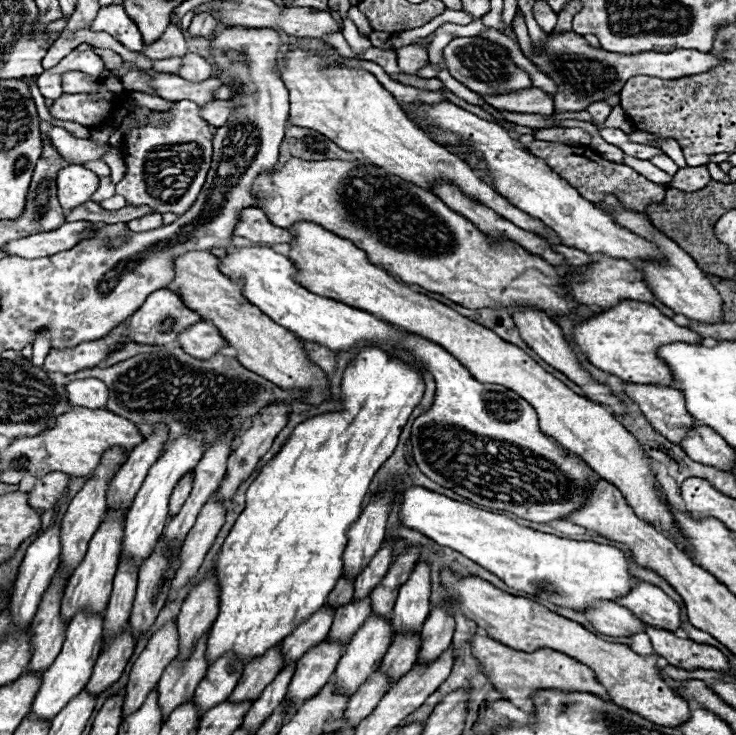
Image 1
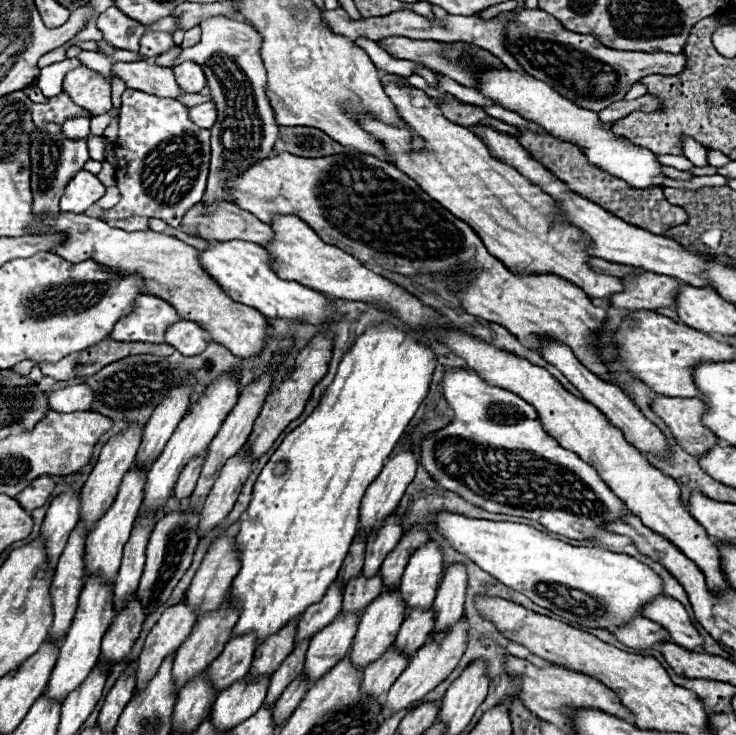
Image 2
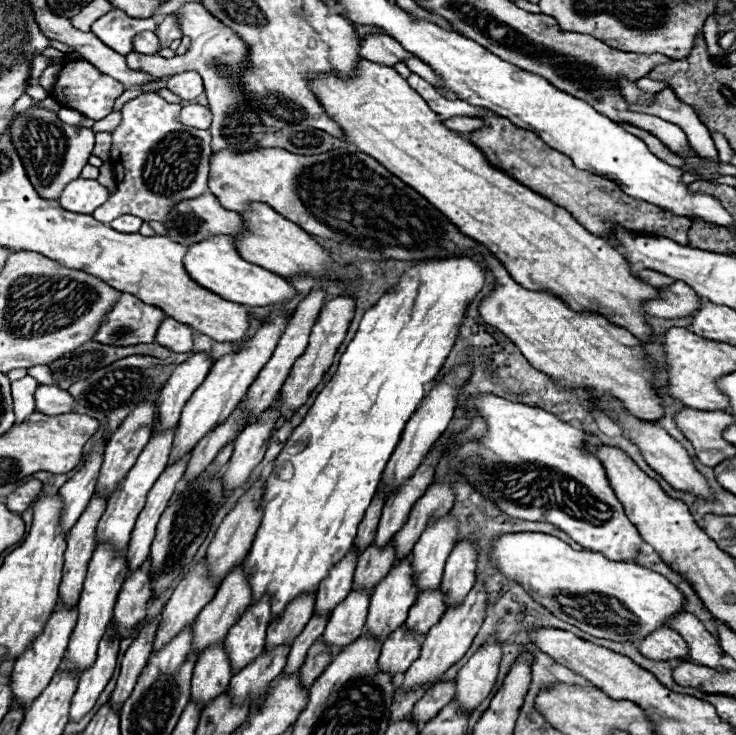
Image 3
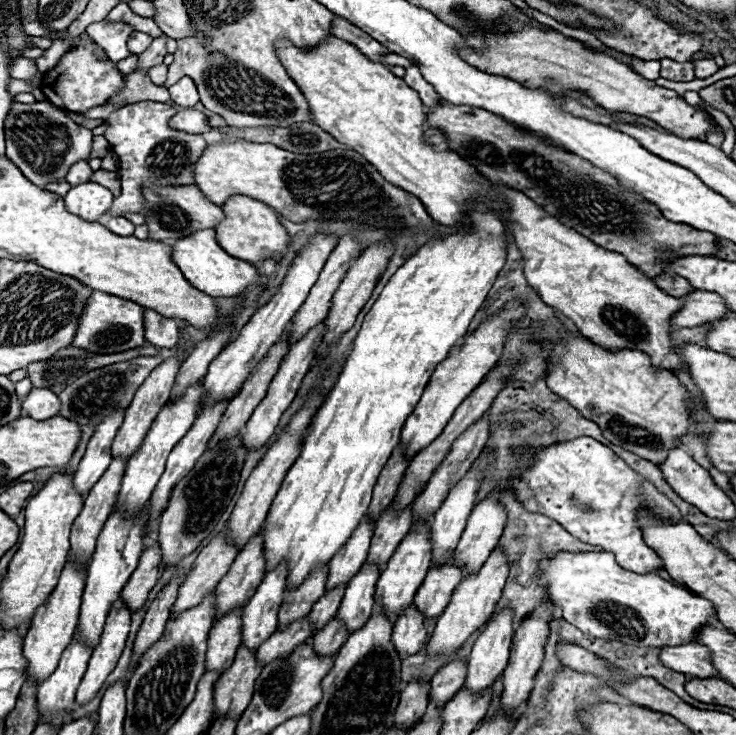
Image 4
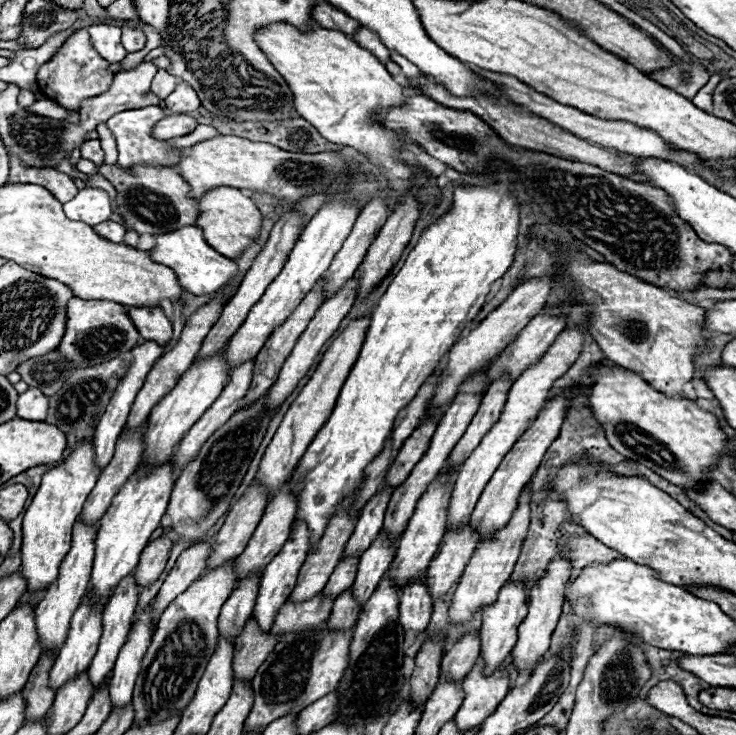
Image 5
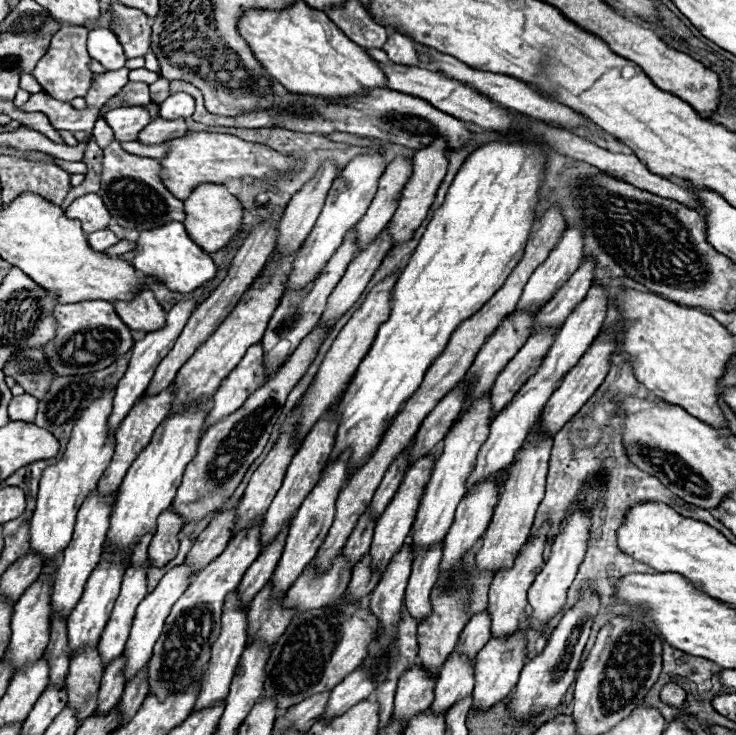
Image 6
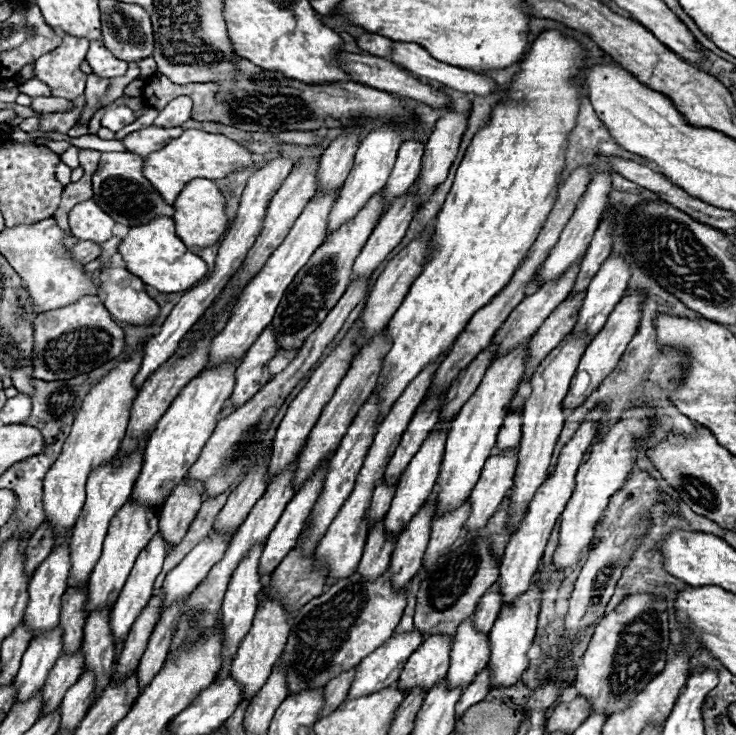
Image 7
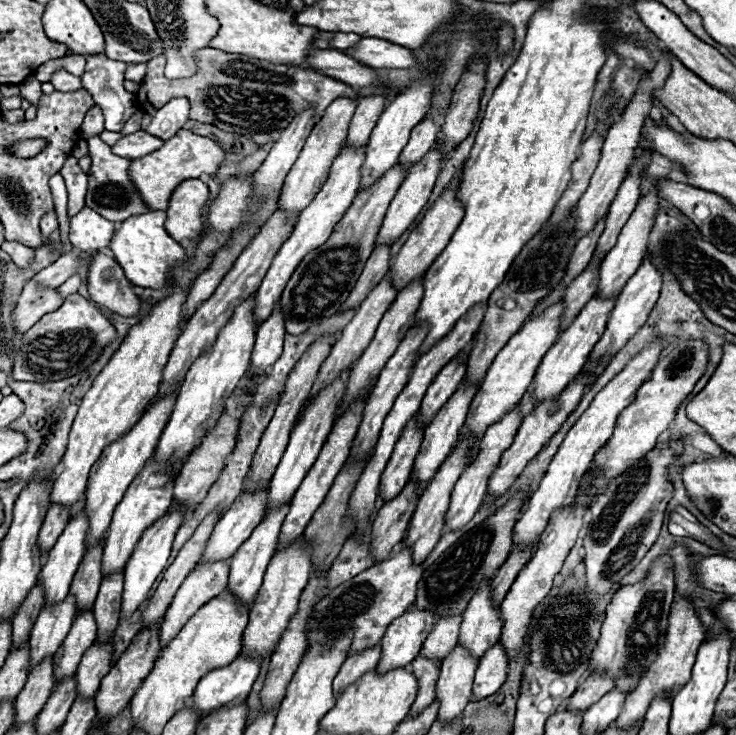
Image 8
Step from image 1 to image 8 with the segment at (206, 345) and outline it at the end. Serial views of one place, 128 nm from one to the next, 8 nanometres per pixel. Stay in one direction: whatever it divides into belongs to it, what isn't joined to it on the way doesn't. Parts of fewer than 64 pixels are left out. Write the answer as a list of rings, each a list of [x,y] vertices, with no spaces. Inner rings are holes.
[[[102,252],[90,256],[88,292],[96,304],[120,316],[134,316],[140,310],[140,302],[132,292],[132,284],[122,278],[122,268],[118,262],[114,262],[114,258]]]

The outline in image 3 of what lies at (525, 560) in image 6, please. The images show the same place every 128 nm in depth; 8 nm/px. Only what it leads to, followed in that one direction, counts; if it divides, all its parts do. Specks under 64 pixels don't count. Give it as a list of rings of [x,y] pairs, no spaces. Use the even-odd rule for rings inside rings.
[[[488,638],[470,656],[470,660],[462,666],[462,670],[458,672],[458,678],[456,678],[456,700],[462,704],[462,710],[474,710],[492,692],[492,688],[496,684],[496,678],[498,678],[498,670],[500,670],[500,660],[502,660],[500,640]]]

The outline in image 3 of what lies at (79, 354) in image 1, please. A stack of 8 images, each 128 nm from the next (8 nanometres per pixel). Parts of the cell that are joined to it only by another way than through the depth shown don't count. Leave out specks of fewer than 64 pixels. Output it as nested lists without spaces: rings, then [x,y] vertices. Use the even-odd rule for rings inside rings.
[[[34,366],[34,368],[28,368],[28,374],[32,376],[32,378],[36,378],[38,380],[38,384],[54,384],[54,380],[52,380],[52,374],[50,374],[50,370],[48,370],[48,366]]]

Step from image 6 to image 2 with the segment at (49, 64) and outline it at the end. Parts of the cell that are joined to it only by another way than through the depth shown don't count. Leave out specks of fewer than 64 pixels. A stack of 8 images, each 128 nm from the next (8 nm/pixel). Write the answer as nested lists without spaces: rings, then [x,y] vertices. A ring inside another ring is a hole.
[[[86,66],[74,68],[66,74],[64,92],[72,98],[74,104],[82,106],[92,116],[100,116],[112,110],[110,82]]]

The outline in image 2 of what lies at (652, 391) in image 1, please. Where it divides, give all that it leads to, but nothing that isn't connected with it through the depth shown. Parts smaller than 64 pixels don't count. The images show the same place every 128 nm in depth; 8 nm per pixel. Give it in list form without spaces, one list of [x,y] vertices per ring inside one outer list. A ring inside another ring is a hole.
[[[660,396],[652,402],[652,410],[670,426],[678,444],[694,456],[710,452],[710,446],[716,446],[720,442],[716,434],[702,422],[706,408],[708,406],[696,398],[686,400]]]

